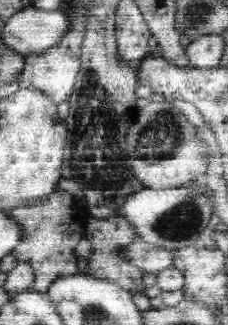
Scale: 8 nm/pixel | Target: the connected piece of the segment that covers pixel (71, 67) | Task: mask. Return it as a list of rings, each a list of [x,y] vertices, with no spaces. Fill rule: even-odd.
[[[70,30],[55,48],[41,54],[26,55],[26,61],[20,72],[18,84],[20,88],[40,90],[52,97],[57,103],[62,103],[69,99],[69,95],[74,91],[77,75],[81,68],[81,45],[83,33]]]

